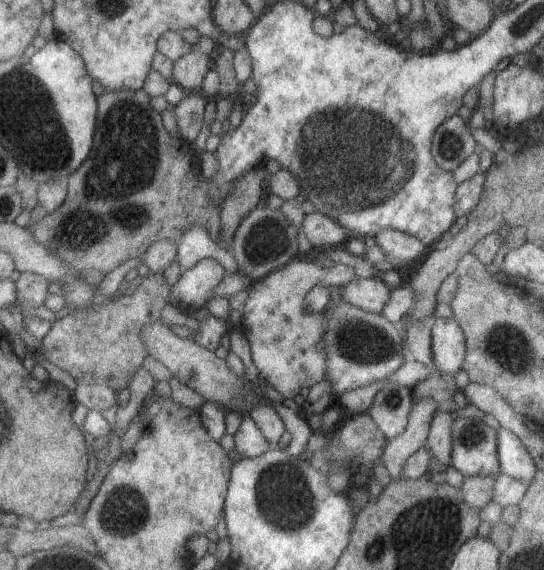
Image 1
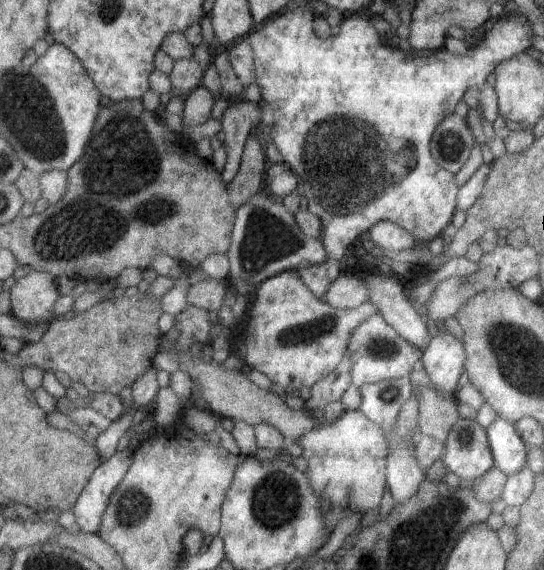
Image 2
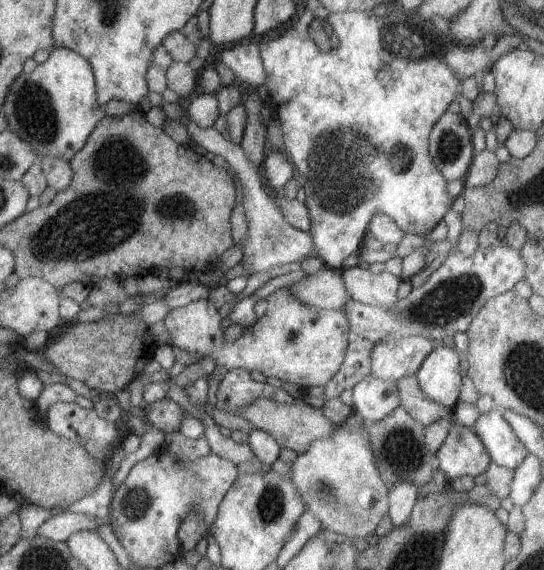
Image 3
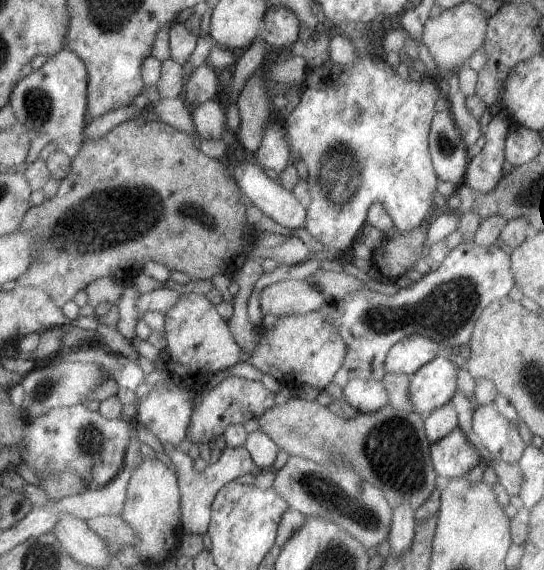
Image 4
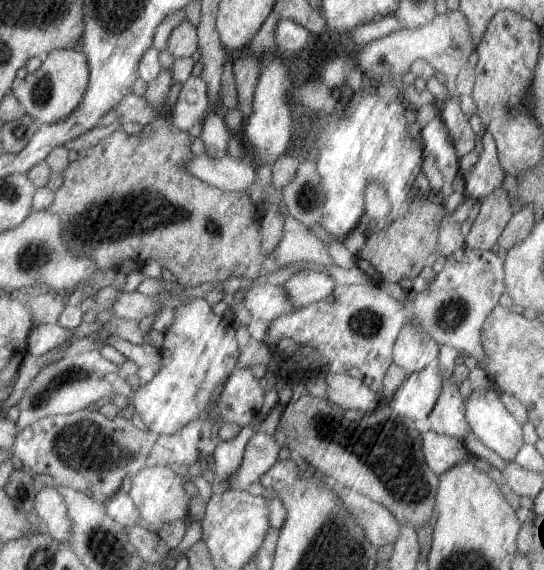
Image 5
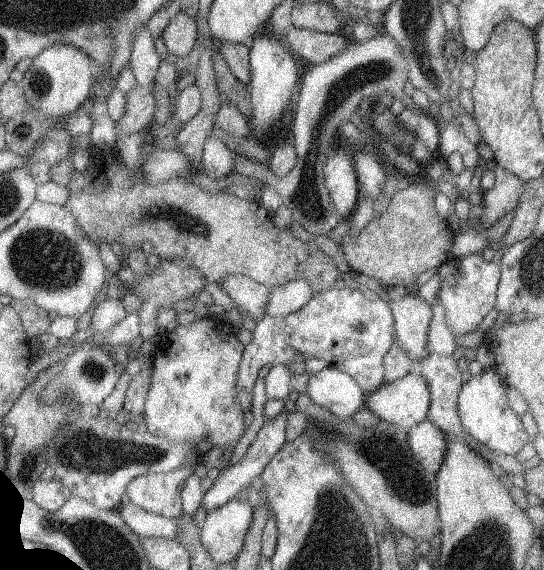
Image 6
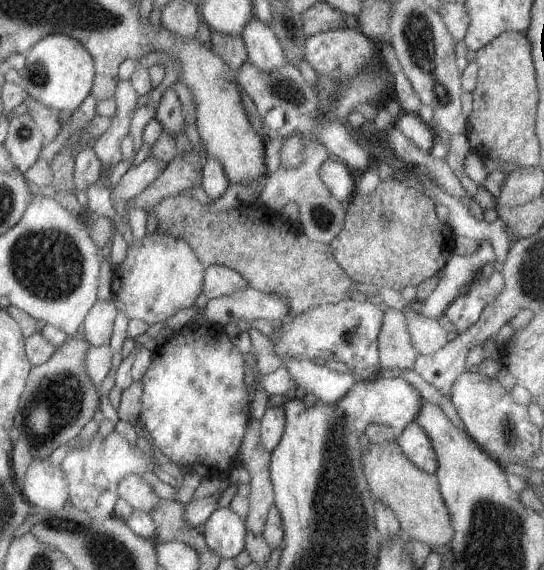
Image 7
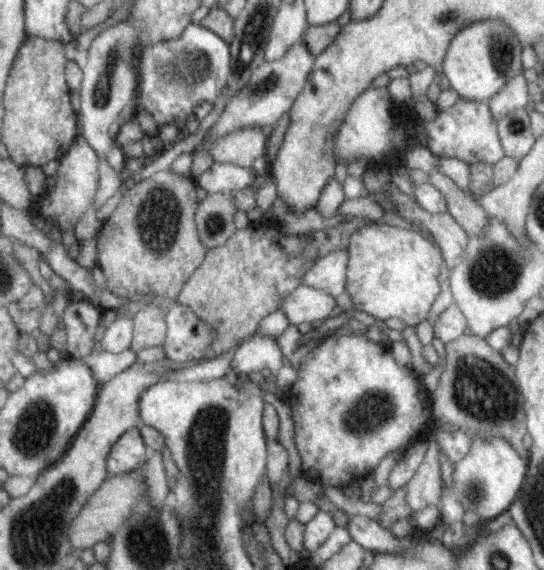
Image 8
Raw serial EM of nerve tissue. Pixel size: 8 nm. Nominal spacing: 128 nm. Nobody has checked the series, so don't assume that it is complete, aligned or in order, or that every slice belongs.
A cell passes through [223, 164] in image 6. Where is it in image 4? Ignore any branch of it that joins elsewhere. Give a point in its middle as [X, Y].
[210, 120]

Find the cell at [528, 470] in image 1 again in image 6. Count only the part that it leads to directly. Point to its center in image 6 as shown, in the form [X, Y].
[483, 405]

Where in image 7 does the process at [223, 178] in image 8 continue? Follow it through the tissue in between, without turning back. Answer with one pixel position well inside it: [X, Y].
[340, 182]

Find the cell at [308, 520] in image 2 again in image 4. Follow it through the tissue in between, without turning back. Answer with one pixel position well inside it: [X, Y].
[245, 520]

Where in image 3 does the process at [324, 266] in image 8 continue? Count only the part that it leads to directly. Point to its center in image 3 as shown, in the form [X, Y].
[324, 289]

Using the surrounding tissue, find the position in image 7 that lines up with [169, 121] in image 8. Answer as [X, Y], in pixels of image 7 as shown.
[374, 121]

